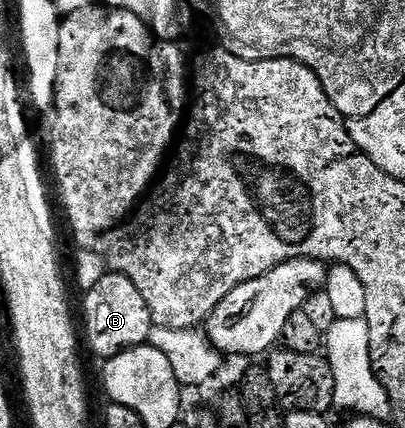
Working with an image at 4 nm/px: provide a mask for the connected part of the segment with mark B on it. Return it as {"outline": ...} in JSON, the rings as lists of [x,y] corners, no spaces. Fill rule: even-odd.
{"outline":[[[105,272],[92,288],[83,295],[84,298],[84,330],[88,333],[88,342],[92,350],[101,360],[116,358],[128,350],[135,350],[137,346],[145,345],[154,325],[152,313],[138,288],[125,276],[115,272]]]}

